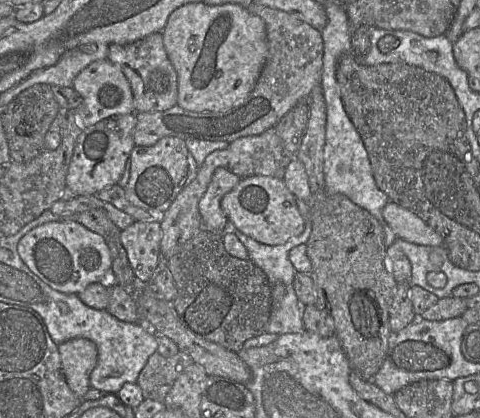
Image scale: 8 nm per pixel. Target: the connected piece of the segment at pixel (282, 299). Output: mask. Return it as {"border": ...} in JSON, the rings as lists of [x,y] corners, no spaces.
{"border":[[[297,199],[297,206],[305,221],[305,229],[300,235],[289,239],[284,244],[262,244],[243,234],[233,226],[229,229],[235,233],[236,237],[246,247],[249,260],[251,260],[256,266],[265,272],[271,284],[273,285],[272,311],[268,325],[266,327],[266,332],[275,333],[278,335],[298,333],[305,330],[304,323],[302,321],[302,309],[305,305],[301,304],[293,288],[293,281],[297,271],[289,259],[289,251],[297,245],[306,244],[311,234],[311,218],[309,208],[305,201]]]}

